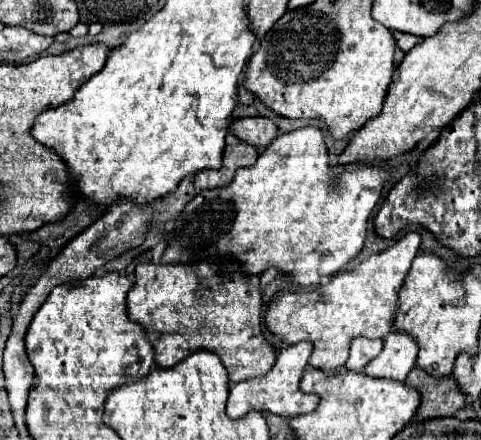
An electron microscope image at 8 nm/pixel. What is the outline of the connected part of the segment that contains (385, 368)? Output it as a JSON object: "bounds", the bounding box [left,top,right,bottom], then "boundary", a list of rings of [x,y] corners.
{"bounds":[364,330,418,380],"boundary":[[[392,330],[386,340],[384,340],[384,350],[364,368],[366,374],[374,374],[376,378],[392,378],[392,380],[404,380],[408,376],[408,372],[414,368],[416,364],[416,356],[418,356],[418,344],[416,340],[402,330]]]}

